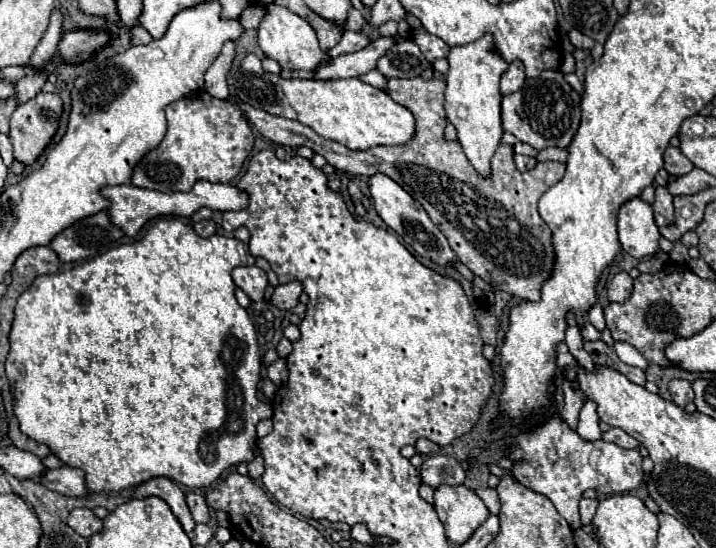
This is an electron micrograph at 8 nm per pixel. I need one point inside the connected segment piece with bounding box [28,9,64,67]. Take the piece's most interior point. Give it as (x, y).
(47, 48)

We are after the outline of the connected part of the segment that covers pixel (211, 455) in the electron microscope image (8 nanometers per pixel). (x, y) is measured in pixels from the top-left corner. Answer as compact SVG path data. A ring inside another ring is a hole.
M172 217L156 221L140 241L118 245L82 265L76 265L74 269L36 277L30 289L26 289L16 303L10 331L10 353L6 359L6 375L12 387L14 415L20 423L20 431L30 439L48 445L64 465L82 469L86 473L86 487L92 493L120 491L140 485L152 477L168 477L190 489L208 487L228 467L250 461L254 457L250 443L256 435L256 423L264 417L272 417L272 409L256 397L262 367L257 330L246 309L240 307L234 297L236 285L232 281L232 269L254 265L255 262L256 259L248 252L247 243L224 235L202 239L194 233L190 223L182 223Z

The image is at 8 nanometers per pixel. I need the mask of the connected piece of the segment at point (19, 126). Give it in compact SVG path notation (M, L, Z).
M38 93L28 103L16 107L10 119L10 143L14 147L14 159L24 165L32 165L56 135L60 115L62 115L62 99L58 93Z

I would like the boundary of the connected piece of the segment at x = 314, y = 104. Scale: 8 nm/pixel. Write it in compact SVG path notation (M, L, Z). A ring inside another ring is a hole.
M248 53L238 67L234 87L242 103L254 105L272 115L300 121L320 137L338 141L354 151L376 145L404 145L414 135L412 113L394 103L382 89L374 89L360 79L284 79L280 75L266 73L260 57Z

